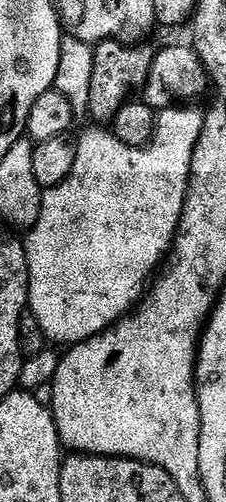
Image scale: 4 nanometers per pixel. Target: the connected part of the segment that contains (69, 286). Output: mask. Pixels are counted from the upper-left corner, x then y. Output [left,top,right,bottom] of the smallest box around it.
[25,109,205,345]

